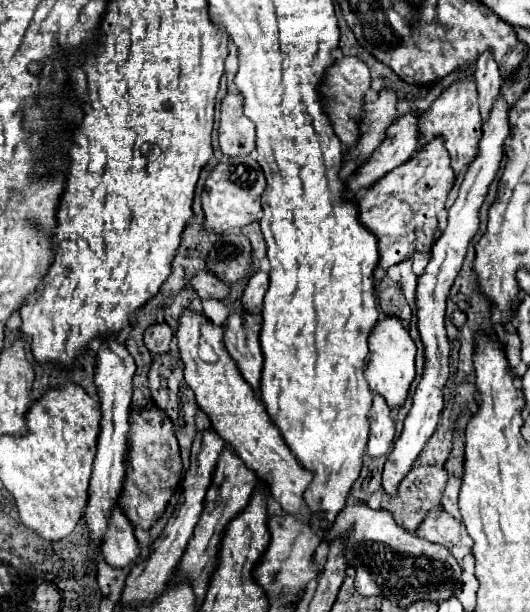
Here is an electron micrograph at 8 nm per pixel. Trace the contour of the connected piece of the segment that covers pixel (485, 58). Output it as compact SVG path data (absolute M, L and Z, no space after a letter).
M492 50L482 52L478 62L476 62L476 72L474 72L476 84L478 84L478 102L480 102L480 114L482 120L488 118L492 102L496 98L496 94L500 92L502 86L502 76L500 76L500 68L492 56Z

